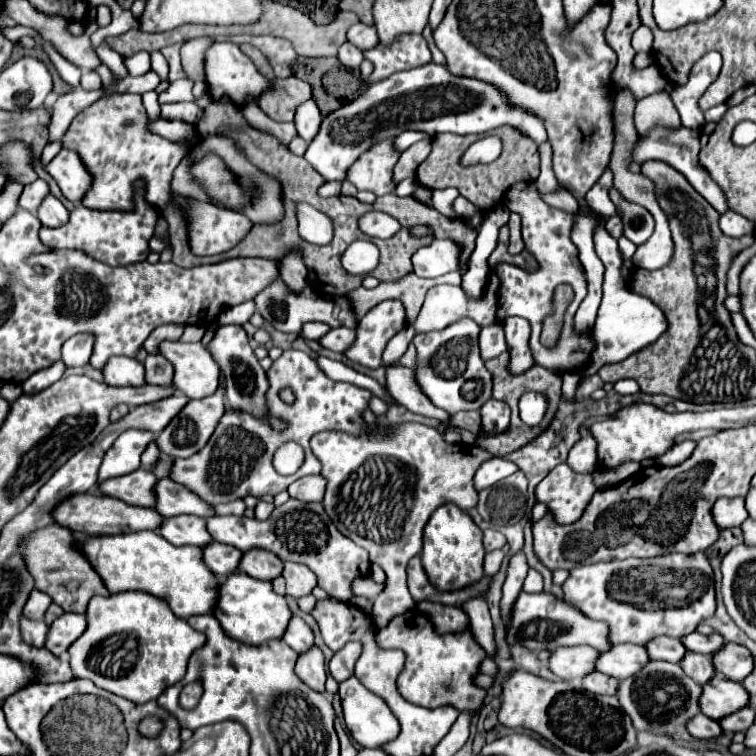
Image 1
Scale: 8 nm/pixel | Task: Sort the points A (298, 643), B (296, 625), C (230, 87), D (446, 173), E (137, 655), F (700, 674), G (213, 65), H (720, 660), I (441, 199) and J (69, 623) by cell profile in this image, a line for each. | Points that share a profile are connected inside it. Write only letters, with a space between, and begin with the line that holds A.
A B
C G
D
E
F
H
I
J

